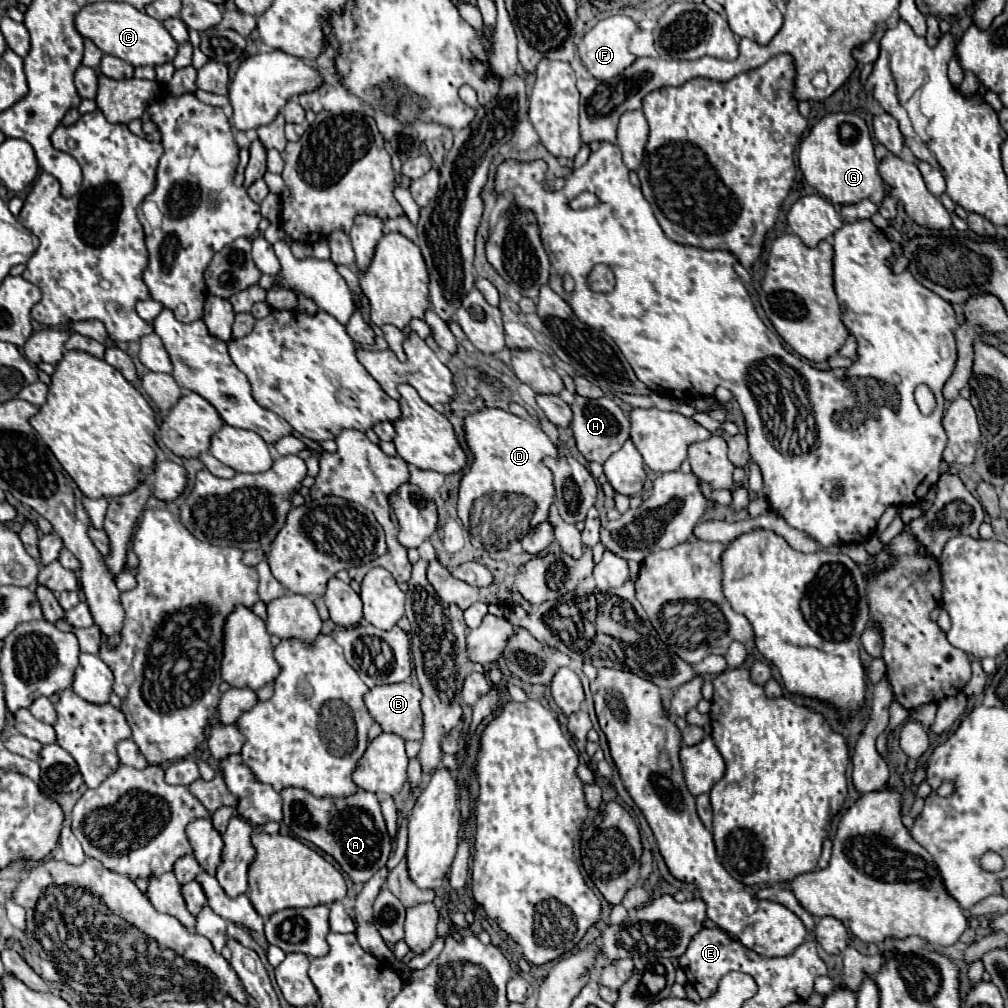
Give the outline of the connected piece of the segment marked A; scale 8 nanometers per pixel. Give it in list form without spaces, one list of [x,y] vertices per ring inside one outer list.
[[[285,788],[281,798],[283,822],[293,830],[293,834],[313,842],[325,854],[331,854],[355,884],[367,882],[379,868],[387,864],[391,854],[391,838],[381,816],[379,800],[373,792],[357,790],[345,798],[315,798],[303,788]]]

